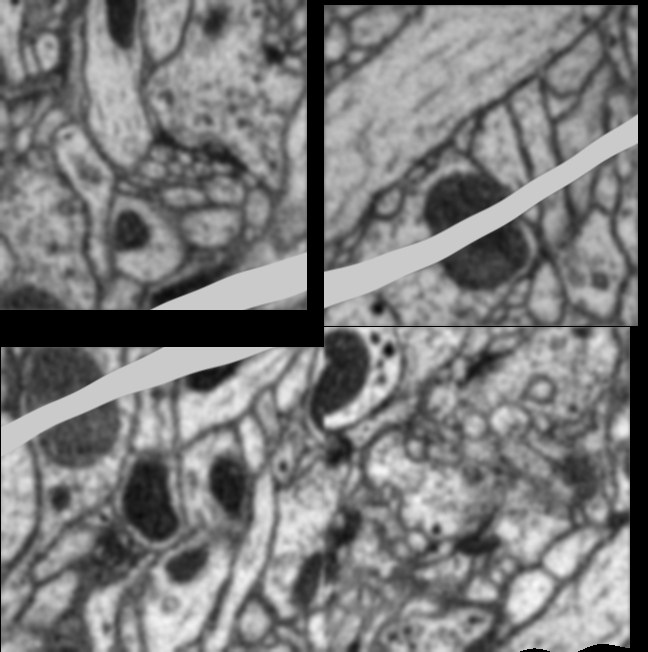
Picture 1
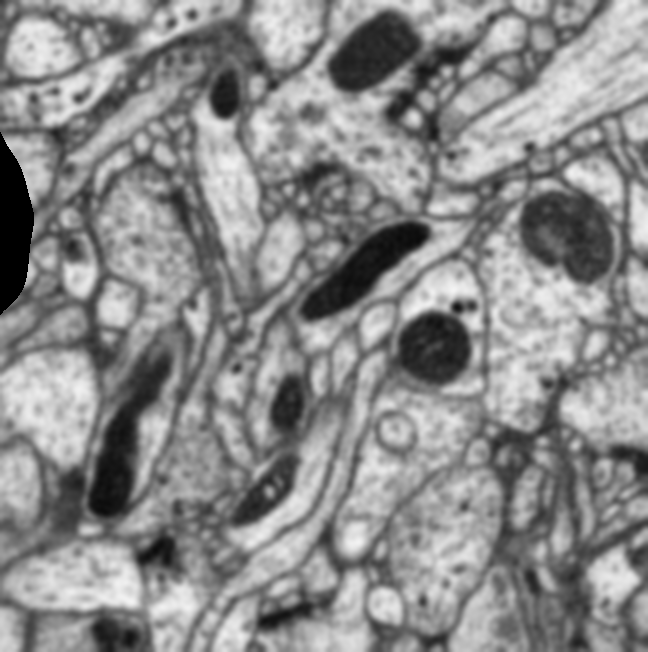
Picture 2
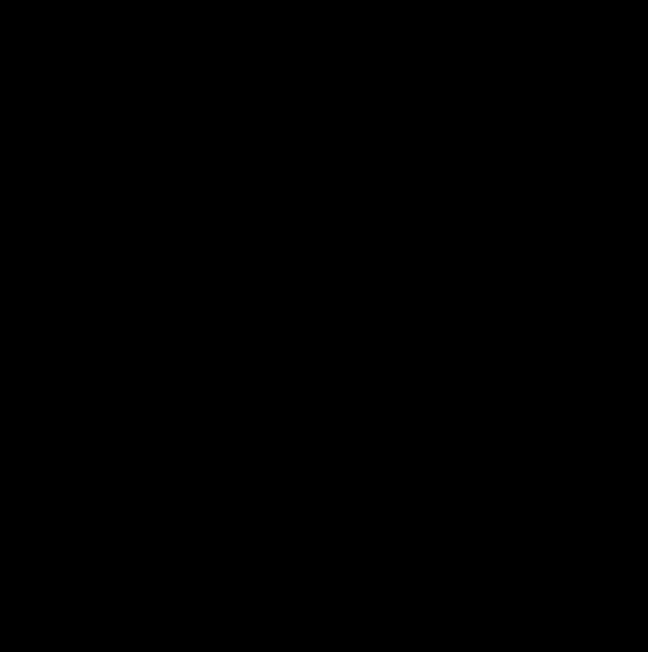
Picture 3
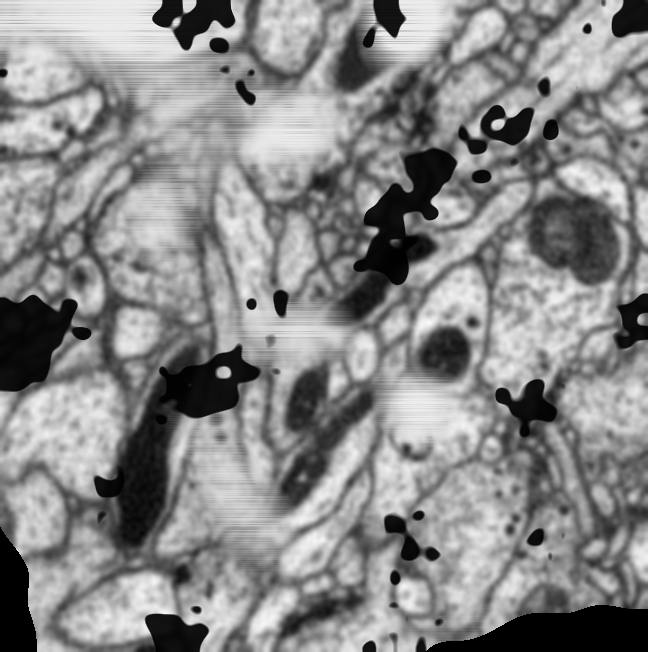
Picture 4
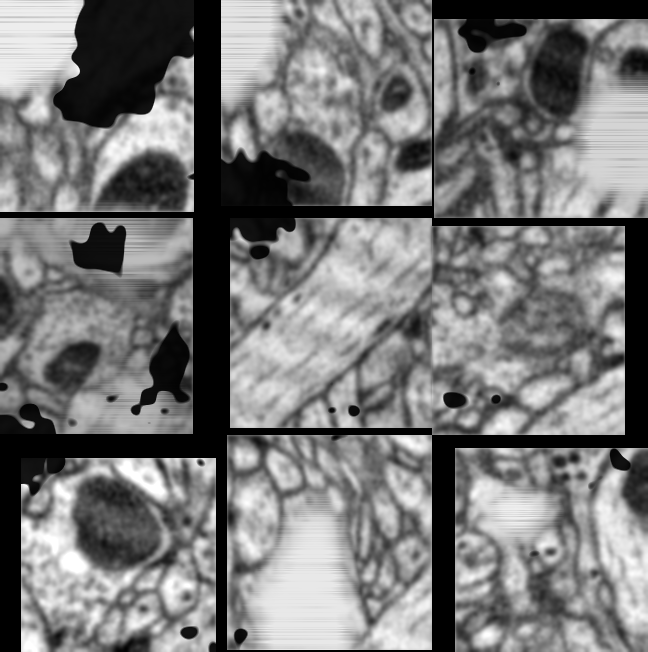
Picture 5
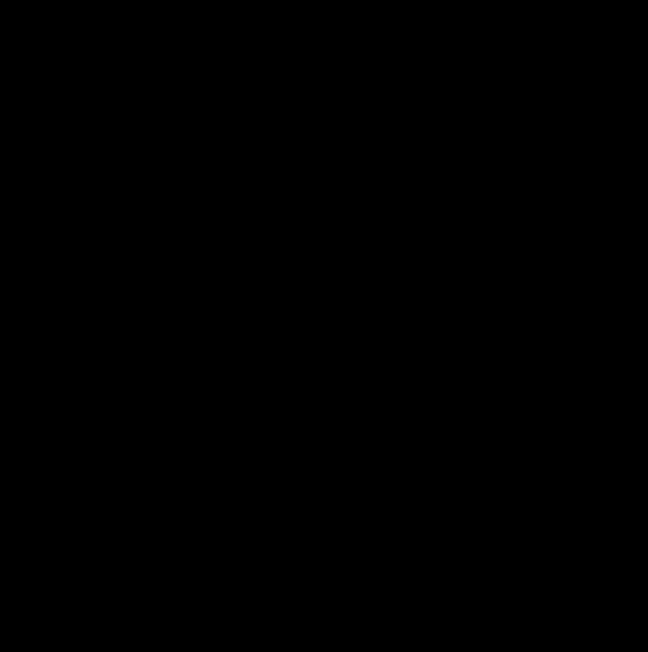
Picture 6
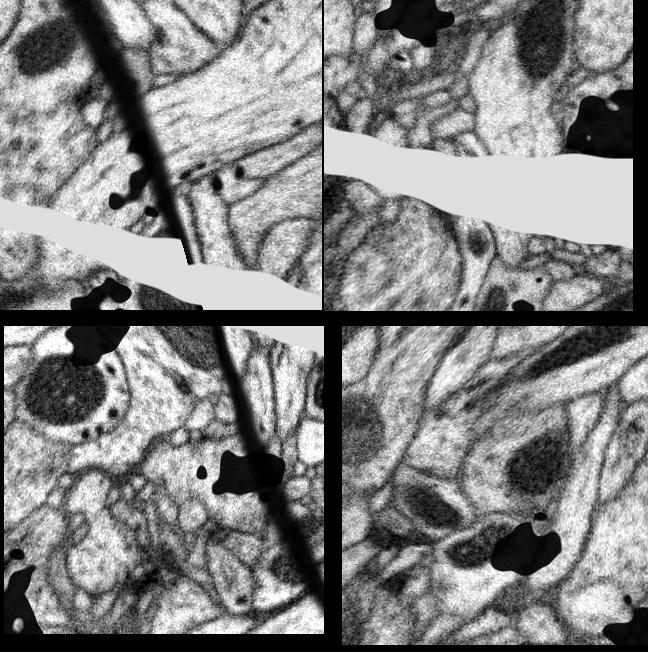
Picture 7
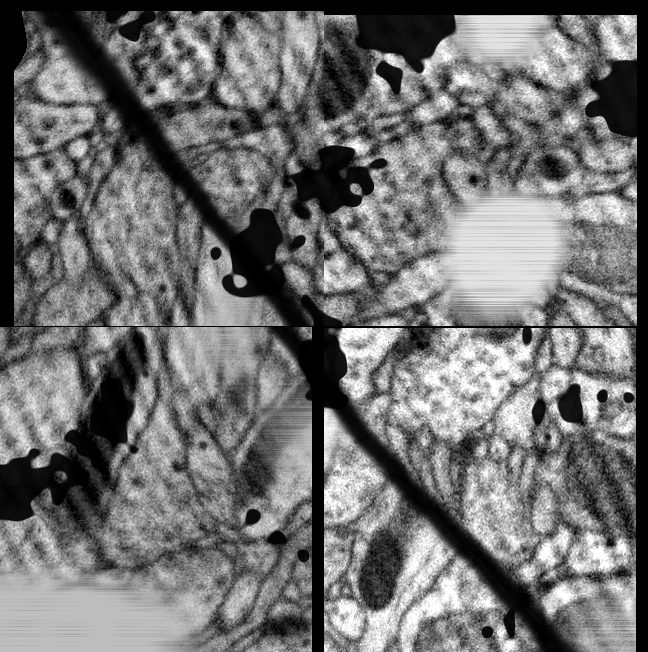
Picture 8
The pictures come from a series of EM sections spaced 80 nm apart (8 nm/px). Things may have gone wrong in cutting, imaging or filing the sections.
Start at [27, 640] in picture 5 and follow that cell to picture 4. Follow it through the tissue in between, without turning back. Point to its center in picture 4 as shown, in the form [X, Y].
[448, 341]

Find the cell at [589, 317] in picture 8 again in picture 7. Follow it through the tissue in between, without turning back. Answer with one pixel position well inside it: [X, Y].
[232, 339]

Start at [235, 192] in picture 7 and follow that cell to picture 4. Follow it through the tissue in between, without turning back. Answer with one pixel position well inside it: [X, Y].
[623, 105]

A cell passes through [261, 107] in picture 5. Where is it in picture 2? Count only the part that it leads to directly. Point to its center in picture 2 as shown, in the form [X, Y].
[118, 303]

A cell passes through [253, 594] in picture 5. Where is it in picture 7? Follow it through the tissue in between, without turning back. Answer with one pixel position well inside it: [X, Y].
[10, 128]

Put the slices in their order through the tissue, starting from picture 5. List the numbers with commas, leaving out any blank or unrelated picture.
5, 1, 7, 2, 4, 8

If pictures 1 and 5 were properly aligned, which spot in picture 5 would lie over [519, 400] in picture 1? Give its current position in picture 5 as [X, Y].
[515, 244]

